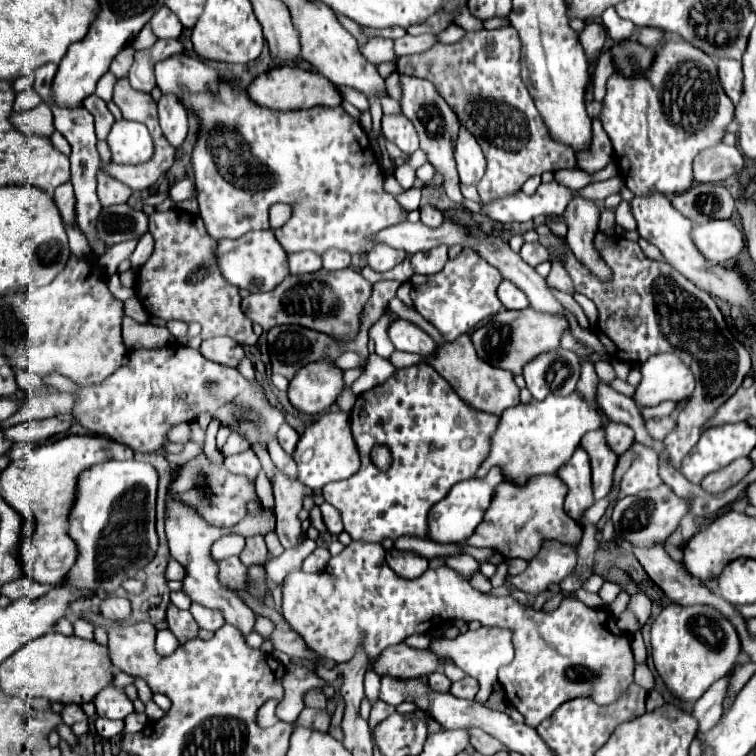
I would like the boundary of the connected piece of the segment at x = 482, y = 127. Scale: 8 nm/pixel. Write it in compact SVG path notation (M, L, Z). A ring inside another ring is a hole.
M502 26L496 30L482 28L466 32L460 42L436 44L430 52L398 58L398 72L430 80L456 112L460 124L478 140L488 160L486 174L478 184L478 194L484 202L520 190L530 176L576 166L574 150L550 136L520 76L520 50L518 30L514 26Z

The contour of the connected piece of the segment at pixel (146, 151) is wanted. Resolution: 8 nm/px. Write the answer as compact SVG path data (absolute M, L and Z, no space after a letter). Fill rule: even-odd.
M114 122L106 142L112 150L112 162L116 164L142 164L154 156L152 136L140 122Z

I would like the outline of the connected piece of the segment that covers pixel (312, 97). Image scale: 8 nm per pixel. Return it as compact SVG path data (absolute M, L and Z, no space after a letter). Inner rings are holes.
M278 66L278 68L254 78L250 84L250 98L258 100L258 104L274 108L274 110L304 110L304 108L314 108L314 106L336 108L342 104L340 90L326 76L322 76L320 72L300 70L300 68L292 68L292 66Z

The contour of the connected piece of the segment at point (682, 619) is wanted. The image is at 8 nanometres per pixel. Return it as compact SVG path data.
M668 604L650 626L650 644L654 668L664 680L668 692L686 702L694 704L714 680L728 676L740 654L740 640L734 626L718 616L714 608L682 608L680 604Z

